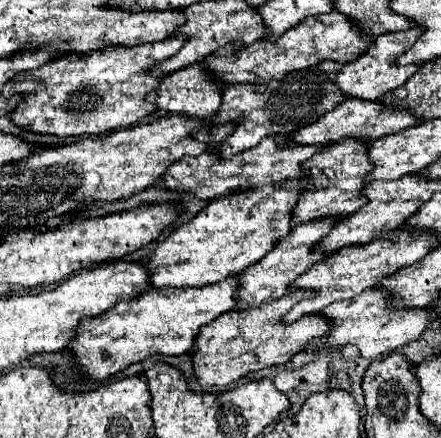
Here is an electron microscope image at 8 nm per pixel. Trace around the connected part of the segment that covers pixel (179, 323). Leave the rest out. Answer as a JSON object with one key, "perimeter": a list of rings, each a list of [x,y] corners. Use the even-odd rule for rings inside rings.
{"perimeter":[[[232,274],[224,282],[214,282],[212,286],[202,288],[150,288],[130,302],[116,304],[108,314],[82,322],[80,334],[76,334],[68,348],[78,356],[82,372],[92,380],[110,378],[150,354],[186,354],[194,348],[202,326],[236,308],[238,286],[240,278]]]}

